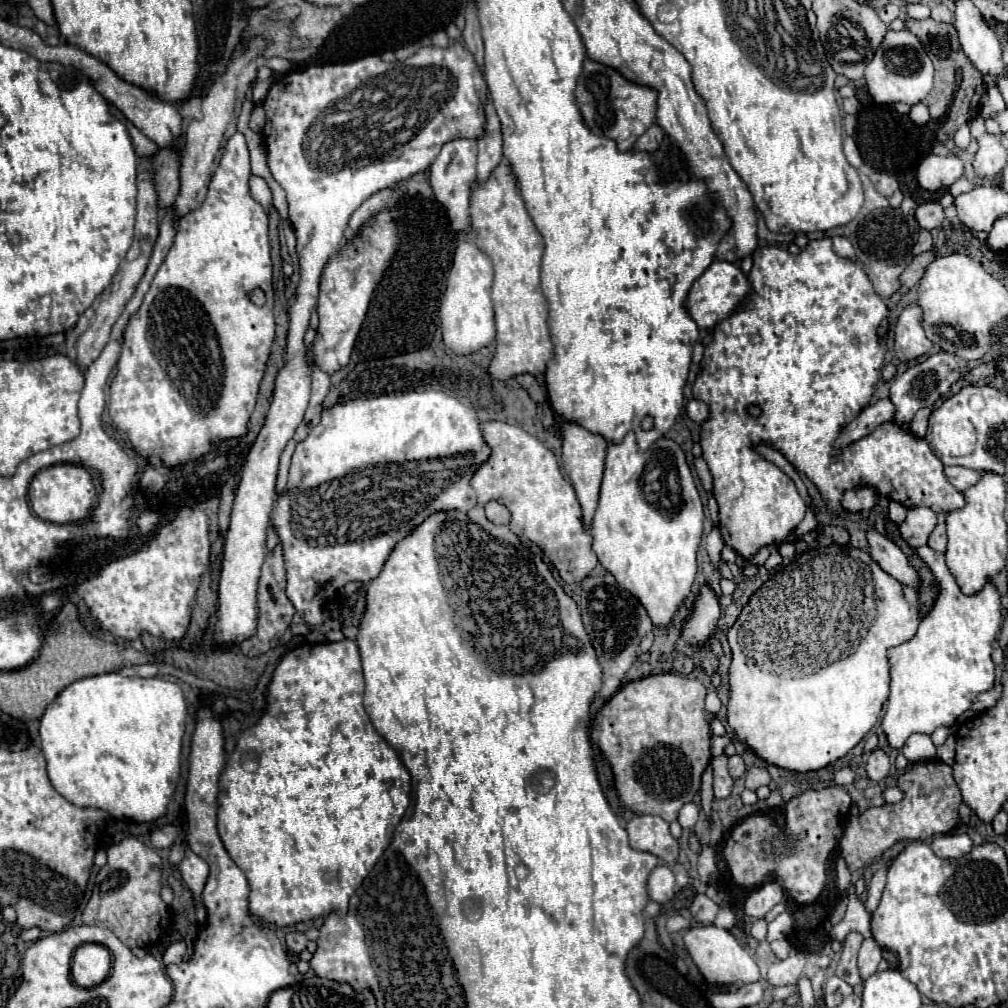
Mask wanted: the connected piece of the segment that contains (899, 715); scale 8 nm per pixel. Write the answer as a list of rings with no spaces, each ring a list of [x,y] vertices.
[[[928,545],[918,547],[916,553],[932,569],[934,577],[938,579],[940,595],[938,595],[932,611],[922,619],[912,641],[906,641],[904,645],[892,647],[888,651],[890,697],[888,697],[888,705],[886,705],[886,715],[882,719],[882,731],[892,749],[902,749],[906,739],[912,733],[932,735],[942,725],[952,727],[956,723],[956,719],[976,703],[980,693],[990,691],[994,687],[994,663],[990,659],[990,653],[992,653],[992,641],[1002,625],[1000,597],[992,583],[988,583],[978,595],[966,597],[964,593],[960,593],[954,577],[950,575],[942,553],[936,553]]]

